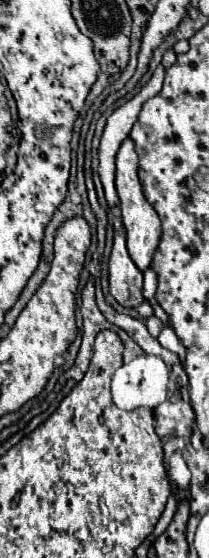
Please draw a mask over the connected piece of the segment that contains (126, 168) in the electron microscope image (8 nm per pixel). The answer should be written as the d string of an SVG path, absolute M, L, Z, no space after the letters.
M130 138L122 142L116 154L116 190L118 190L120 208L122 208L122 222L126 228L128 254L140 270L146 270L152 262L154 250L158 248L160 222L158 222L158 214L154 214L154 208L150 206L150 202L146 202L142 194L142 186L138 182L138 154L134 154L134 142L130 142Z

